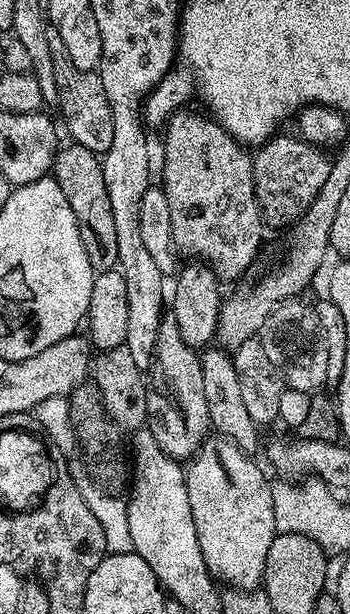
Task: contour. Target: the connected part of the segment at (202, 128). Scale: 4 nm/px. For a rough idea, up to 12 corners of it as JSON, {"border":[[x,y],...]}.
{"border":[[177,110],[162,188],[181,255],[232,282],[266,231],[253,155]]}

